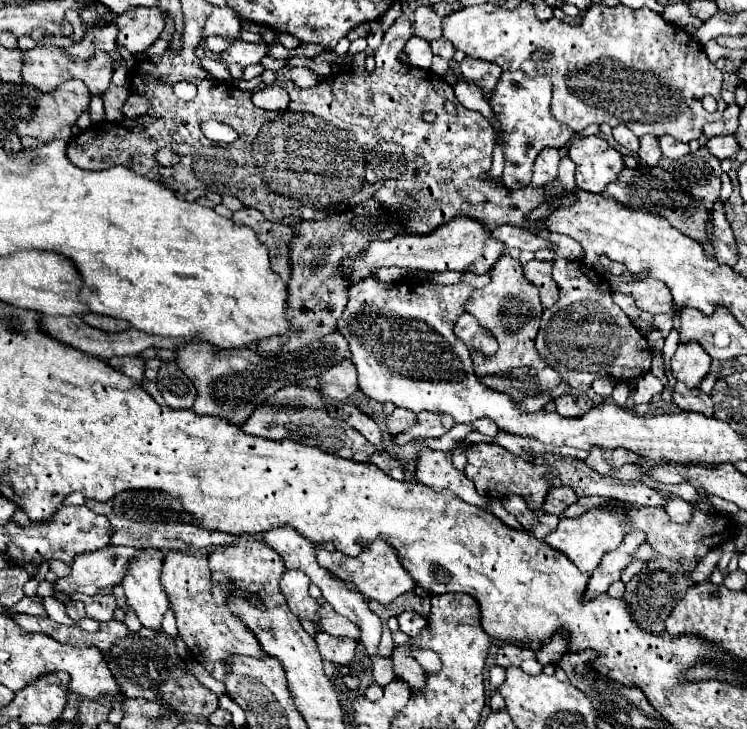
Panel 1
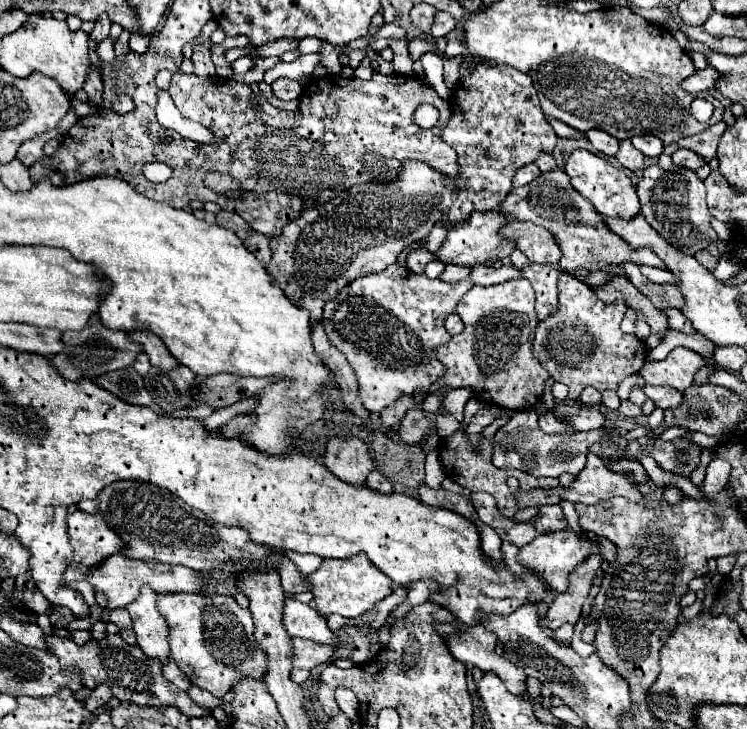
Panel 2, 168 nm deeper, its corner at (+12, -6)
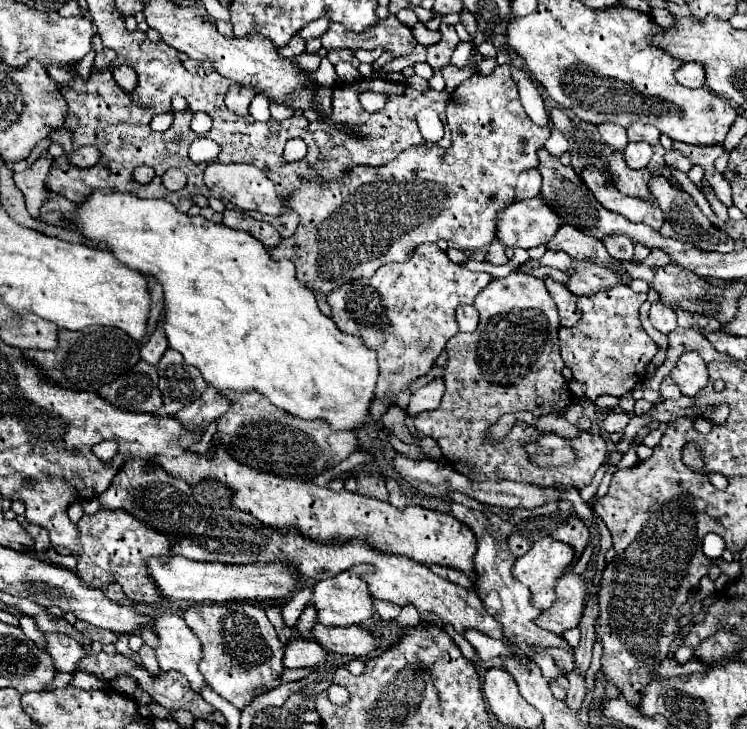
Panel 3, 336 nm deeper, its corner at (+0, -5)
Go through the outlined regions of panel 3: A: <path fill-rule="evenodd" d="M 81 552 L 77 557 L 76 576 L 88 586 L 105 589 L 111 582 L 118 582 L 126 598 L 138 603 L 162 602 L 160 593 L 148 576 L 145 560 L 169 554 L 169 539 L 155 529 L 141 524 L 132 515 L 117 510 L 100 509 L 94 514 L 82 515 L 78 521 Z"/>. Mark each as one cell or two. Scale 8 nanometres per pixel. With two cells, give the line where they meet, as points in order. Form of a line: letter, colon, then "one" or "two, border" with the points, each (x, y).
A: one

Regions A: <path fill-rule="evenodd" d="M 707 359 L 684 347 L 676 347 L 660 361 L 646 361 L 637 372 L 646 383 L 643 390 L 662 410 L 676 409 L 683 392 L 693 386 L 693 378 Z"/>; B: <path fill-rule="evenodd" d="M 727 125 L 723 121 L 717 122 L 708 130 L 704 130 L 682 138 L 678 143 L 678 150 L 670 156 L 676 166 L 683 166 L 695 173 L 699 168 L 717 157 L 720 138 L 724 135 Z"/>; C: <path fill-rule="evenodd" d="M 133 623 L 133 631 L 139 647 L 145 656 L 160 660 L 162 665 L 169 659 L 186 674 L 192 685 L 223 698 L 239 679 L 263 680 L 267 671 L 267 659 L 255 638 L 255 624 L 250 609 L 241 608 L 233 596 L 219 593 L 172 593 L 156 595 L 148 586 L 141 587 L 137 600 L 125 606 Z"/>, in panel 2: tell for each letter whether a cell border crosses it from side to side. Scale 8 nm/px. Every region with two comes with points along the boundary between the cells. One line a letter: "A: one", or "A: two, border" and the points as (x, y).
A: two, border (646, 384), (666, 385), (682, 393)
B: two, border (679, 148), (690, 149), (706, 163)
C: two, border (157, 595), (156, 609), (163, 616), (168, 626), (168, 643), (171, 658)

